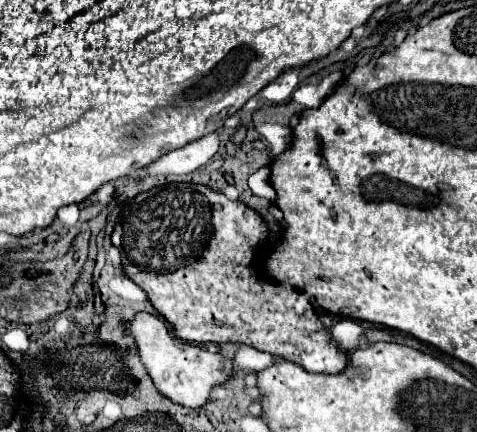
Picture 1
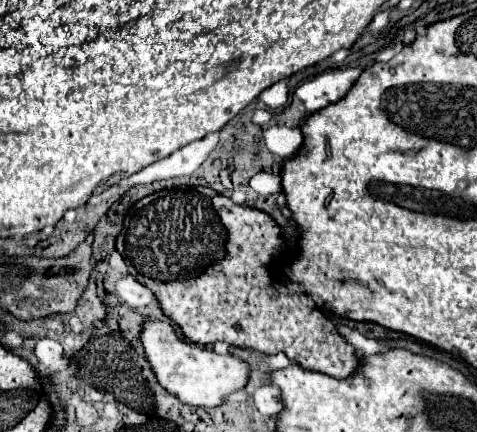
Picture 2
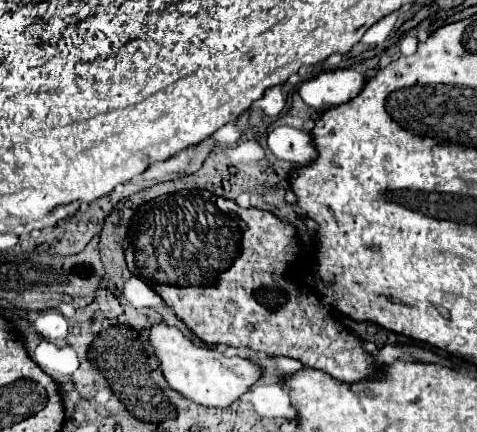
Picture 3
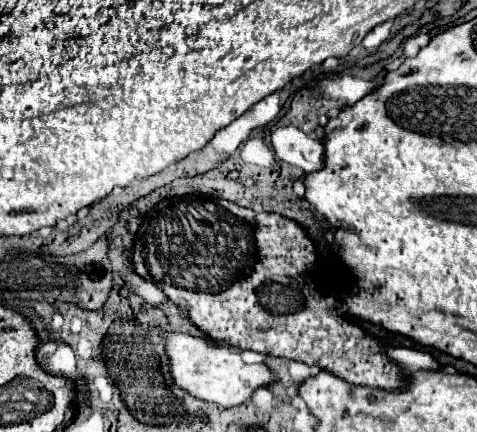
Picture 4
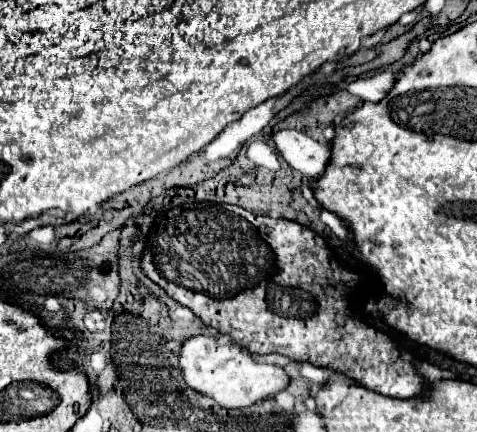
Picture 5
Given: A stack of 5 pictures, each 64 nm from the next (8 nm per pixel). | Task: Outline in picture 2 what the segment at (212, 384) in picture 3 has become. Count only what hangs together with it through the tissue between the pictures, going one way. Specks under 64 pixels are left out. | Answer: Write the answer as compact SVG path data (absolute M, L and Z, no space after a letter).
M148 320L142 330L142 344L146 358L158 376L158 382L188 406L220 406L228 394L242 390L248 382L248 362L236 356L220 356L214 350L186 342L182 336L178 336L170 322Z

